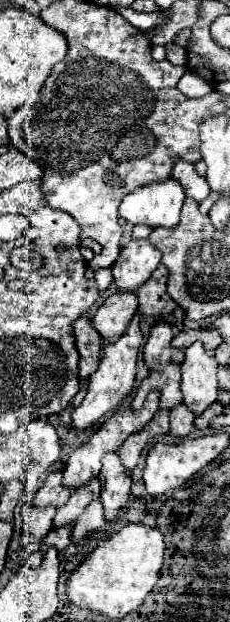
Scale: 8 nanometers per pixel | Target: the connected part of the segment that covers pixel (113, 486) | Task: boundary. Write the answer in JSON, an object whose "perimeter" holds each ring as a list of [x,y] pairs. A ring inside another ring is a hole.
{"perimeter":[[[118,454],[116,456],[104,456],[104,468],[100,470],[100,484],[102,484],[102,492],[100,492],[100,500],[106,512],[106,520],[118,520],[120,510],[132,500],[130,494],[130,486],[132,486],[132,478],[124,472],[124,466],[120,464]]]}

